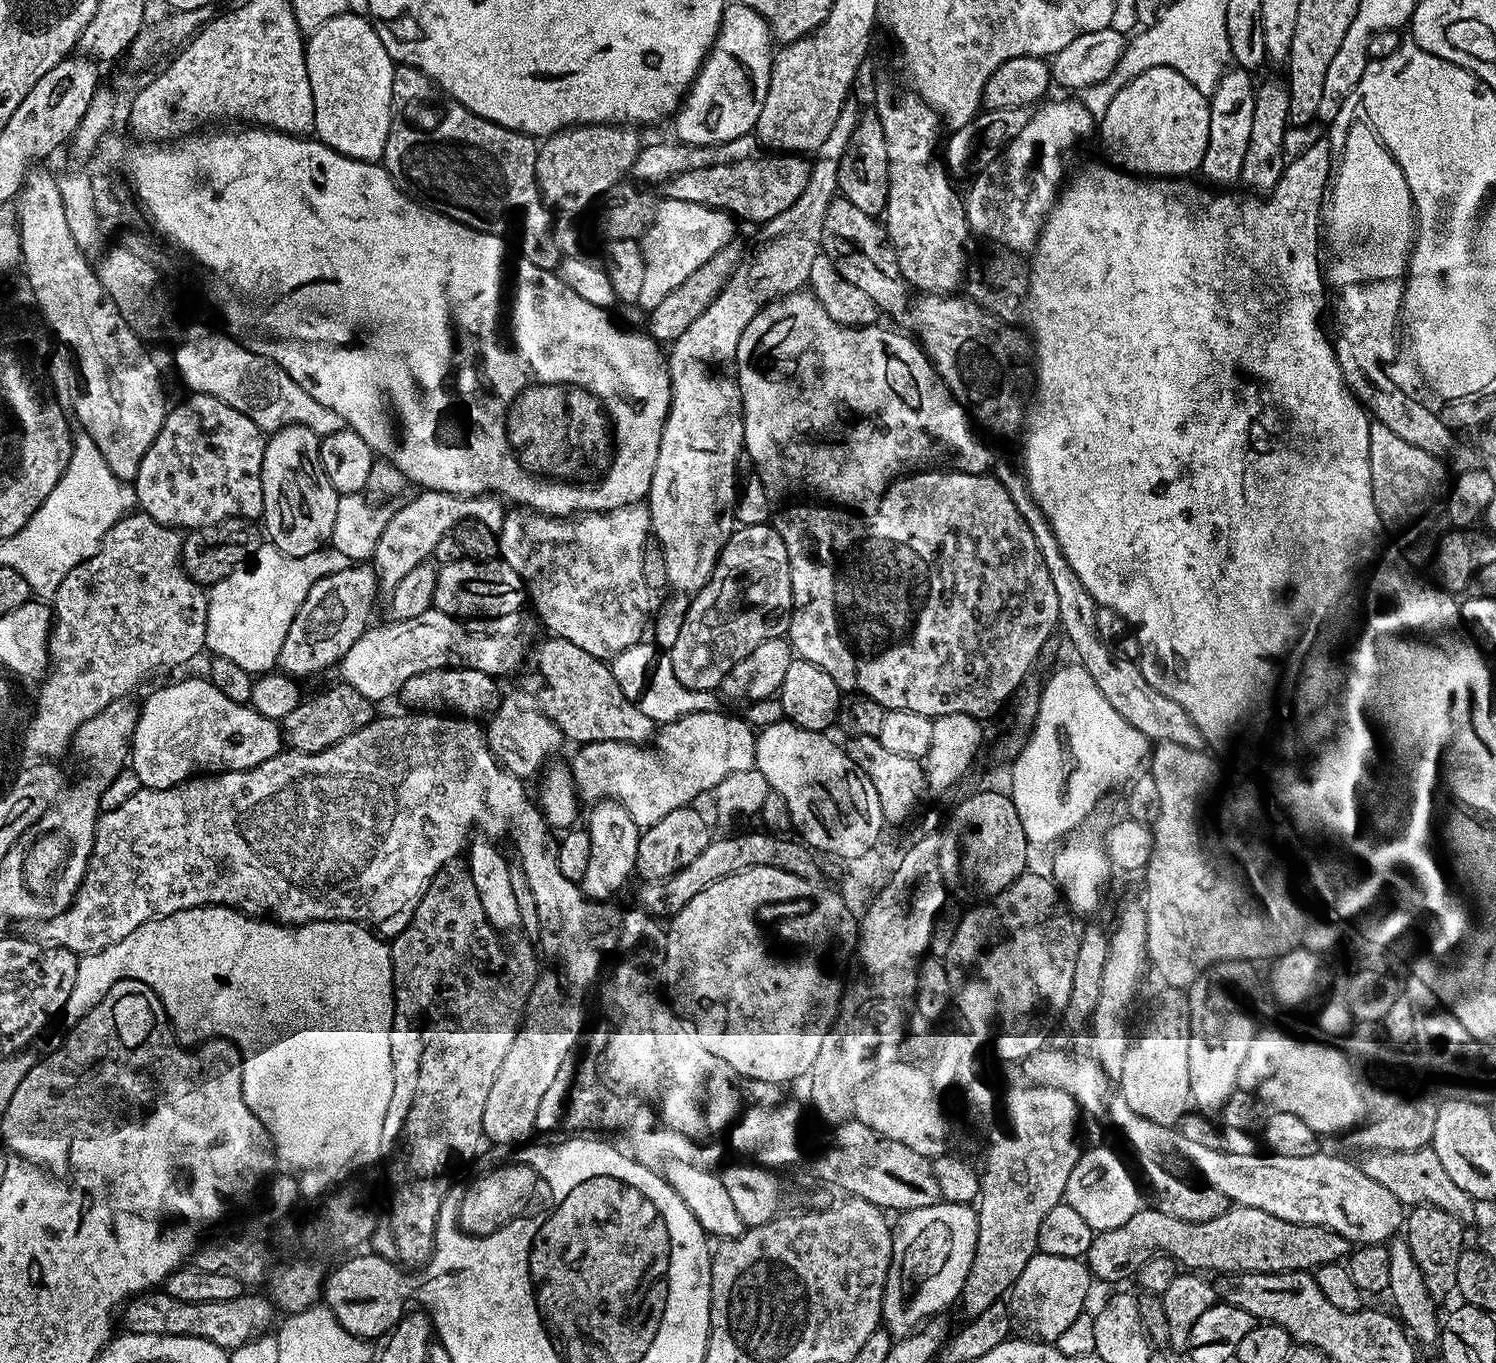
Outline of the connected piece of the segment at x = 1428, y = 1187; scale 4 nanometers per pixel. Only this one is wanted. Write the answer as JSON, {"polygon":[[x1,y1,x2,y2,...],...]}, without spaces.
{"polygon":[[1431,1146,1419,1148,1418,1150,1398,1150,1397,1152,1369,1152,1363,1157,1362,1167,1374,1182,1386,1186,1390,1194,1394,1194,1405,1206,1417,1204,1429,1204,1446,1210,1448,1214,1454,1214,1461,1222,1468,1222,1468,1219,1475,1214,1478,1208,1477,1201,1466,1194,1466,1190,1460,1189,1446,1169,1442,1167,1442,1161,1438,1154,1434,1154]]}

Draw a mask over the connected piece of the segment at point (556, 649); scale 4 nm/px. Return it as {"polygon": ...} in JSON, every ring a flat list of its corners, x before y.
{"polygon":[[549,635,548,640,537,639,528,649,522,665,523,691,533,697,536,705,558,726,565,741,576,740,577,745,598,742,626,742,647,745,654,736,654,725,626,694,614,678,605,661,586,654,574,642,561,636]]}

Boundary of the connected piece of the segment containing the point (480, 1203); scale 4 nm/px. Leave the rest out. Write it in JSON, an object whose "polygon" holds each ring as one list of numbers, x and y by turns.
{"polygon":[[513,1162,513,1164,506,1164,500,1166,480,1177,478,1177,465,1192,460,1204,457,1205,457,1224,462,1232,469,1236,485,1236,492,1234,494,1230,500,1229,502,1226,508,1224,514,1219,519,1219,529,1208,528,1204,531,1202,536,1188,539,1189,540,1179,528,1164]]}

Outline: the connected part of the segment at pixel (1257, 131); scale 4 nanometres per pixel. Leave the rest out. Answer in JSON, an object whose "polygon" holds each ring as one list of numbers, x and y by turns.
{"polygon":[[1283,79,1268,80,1256,90,1254,102,1254,122,1250,129,1250,146,1246,150,1242,162,1242,174,1239,178,1241,185,1245,184,1247,191,1252,194,1267,194,1273,192,1284,173,1286,157,1282,138,1286,138,1288,111,1290,110,1290,94,1287,83]]}

